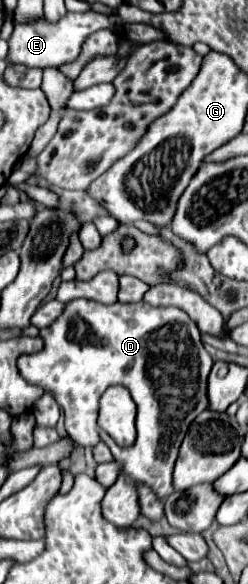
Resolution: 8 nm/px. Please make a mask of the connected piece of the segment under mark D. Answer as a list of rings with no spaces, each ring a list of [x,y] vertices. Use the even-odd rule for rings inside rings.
[[[79,298],[65,304],[65,312],[49,328],[41,330],[41,338],[45,340],[45,348],[37,354],[21,356],[19,370],[27,382],[53,392],[55,400],[65,412],[67,434],[81,446],[95,446],[99,442],[97,434],[99,398],[113,384],[125,386],[137,404],[137,440],[129,448],[119,448],[107,434],[103,434],[103,442],[109,446],[113,458],[123,464],[127,476],[143,484],[149,484],[159,498],[169,496],[173,492],[171,472],[177,458],[177,450],[187,434],[189,424],[195,420],[197,414],[207,410],[207,376],[211,372],[213,360],[201,344],[197,324],[181,308],[175,306],[155,308],[147,302],[135,304],[115,302],[105,306],[93,300]],[[163,400],[181,400],[181,404],[177,404],[177,408],[167,408],[169,404]],[[161,416],[175,416],[175,424],[163,422]]]

